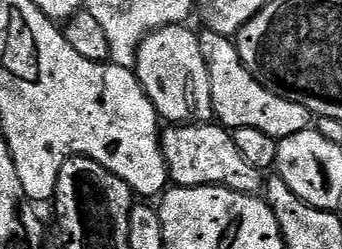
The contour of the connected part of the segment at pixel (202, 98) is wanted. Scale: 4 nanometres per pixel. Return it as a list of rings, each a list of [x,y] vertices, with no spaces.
[[[188,25],[160,27],[140,43],[135,65],[136,80],[154,105],[157,115],[168,125],[213,122],[210,73],[202,57],[199,34]]]

